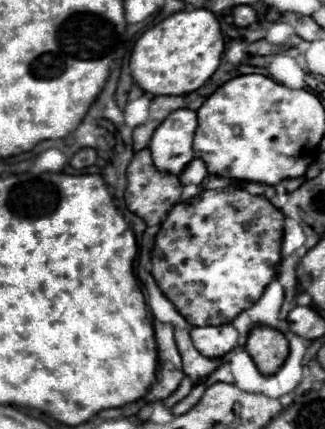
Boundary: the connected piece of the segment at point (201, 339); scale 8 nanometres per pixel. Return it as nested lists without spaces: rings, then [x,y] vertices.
[[[232,324],[192,328],[190,336],[196,350],[208,358],[222,358],[238,346],[238,330]]]

